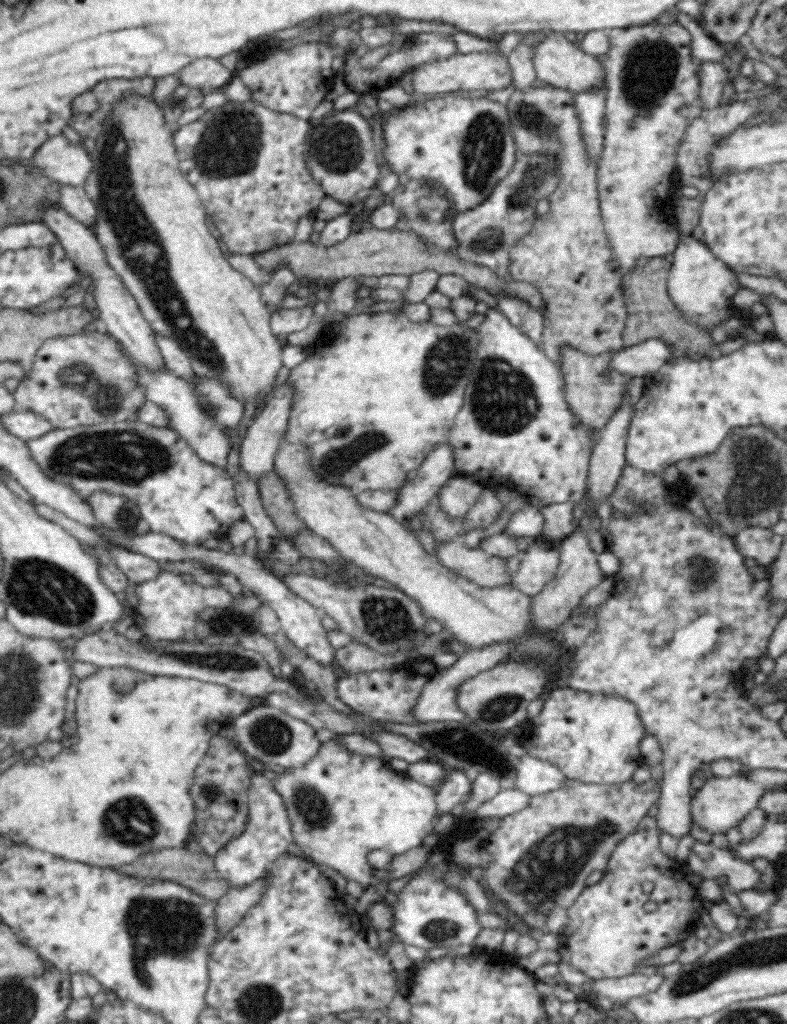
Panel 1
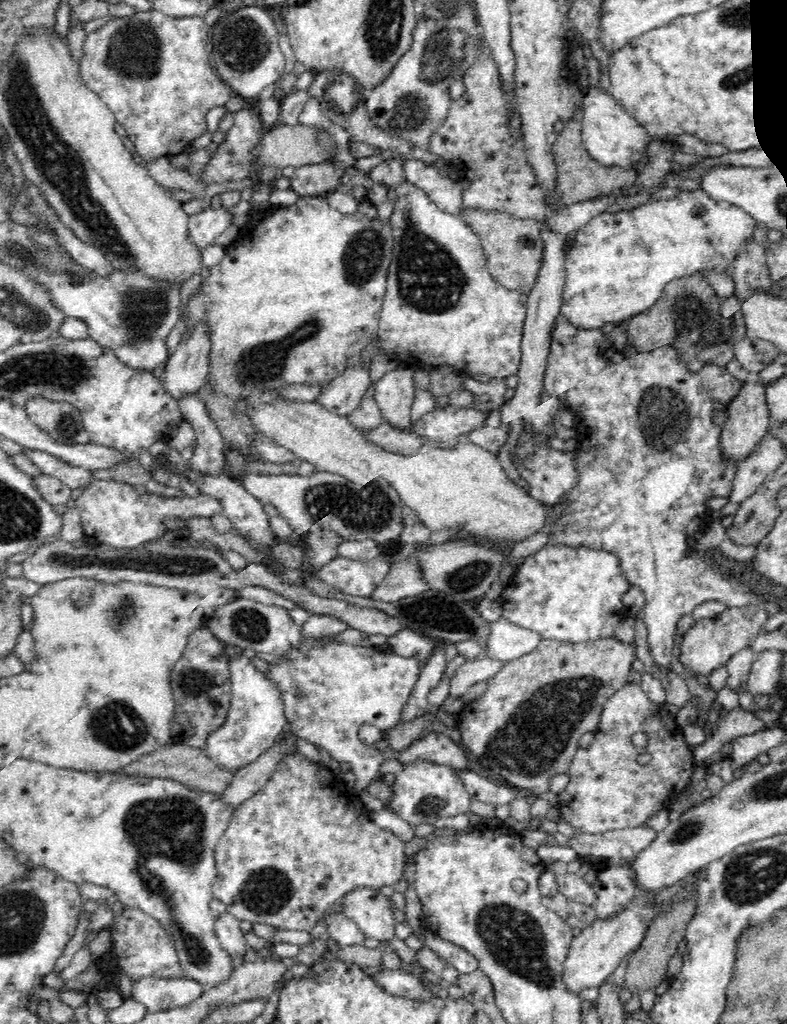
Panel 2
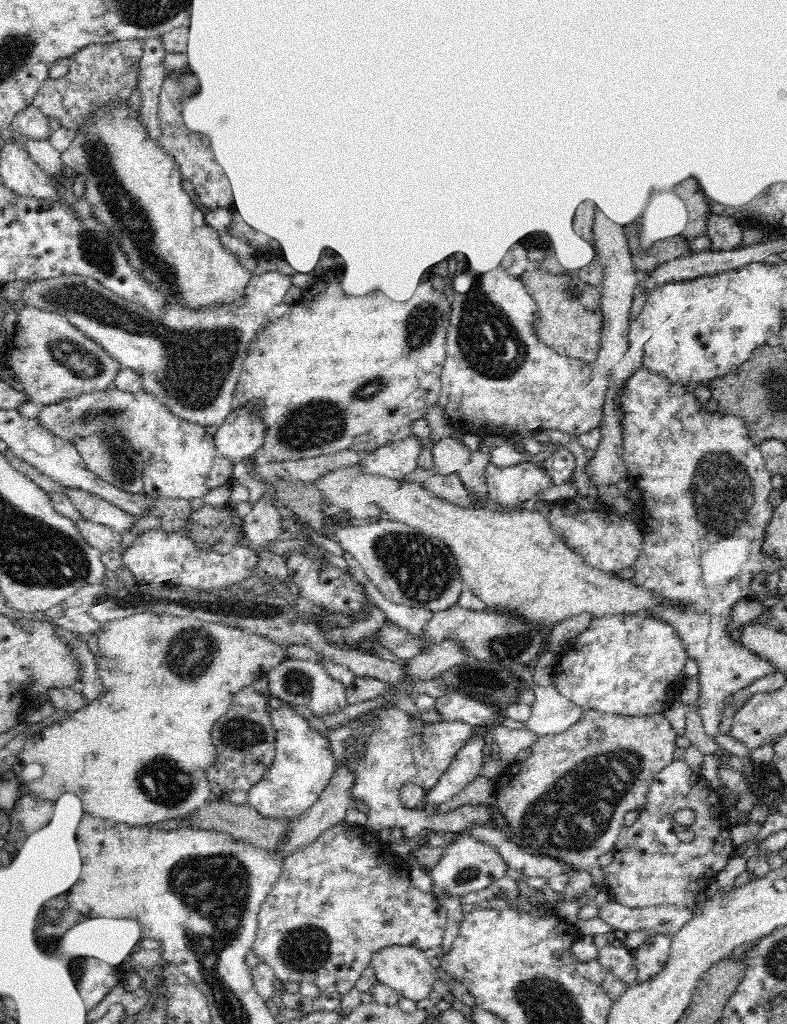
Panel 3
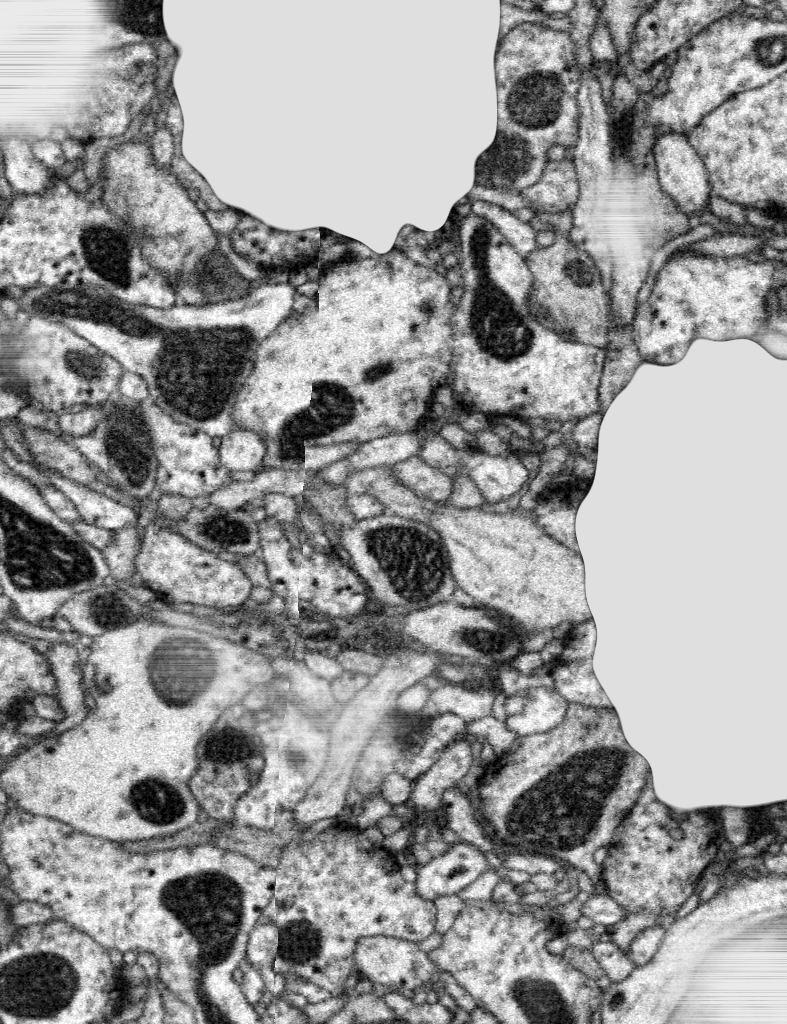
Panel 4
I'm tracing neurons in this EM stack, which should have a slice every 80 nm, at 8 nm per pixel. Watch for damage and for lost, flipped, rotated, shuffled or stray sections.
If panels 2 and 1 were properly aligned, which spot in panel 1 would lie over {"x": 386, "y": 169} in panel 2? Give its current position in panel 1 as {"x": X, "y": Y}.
{"x": 469, "y": 287}

